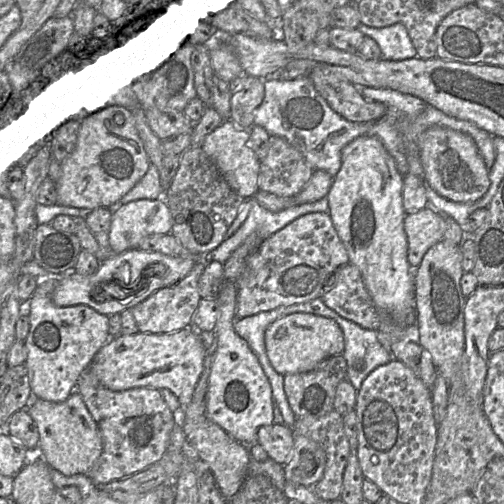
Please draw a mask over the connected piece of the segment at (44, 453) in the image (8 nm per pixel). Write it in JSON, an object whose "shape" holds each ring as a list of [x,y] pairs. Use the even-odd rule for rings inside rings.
{"shape":[[[73,391],[66,401],[58,403],[35,397],[26,409],[38,427],[41,458],[52,469],[66,476],[86,475],[102,453],[103,440],[81,394]]]}

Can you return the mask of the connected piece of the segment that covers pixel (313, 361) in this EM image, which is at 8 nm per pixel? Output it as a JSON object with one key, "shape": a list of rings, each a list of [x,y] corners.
{"shape":[[[294,313],[277,319],[264,333],[265,349],[273,368],[281,375],[308,372],[323,360],[341,355],[345,342],[337,322],[311,313]]]}

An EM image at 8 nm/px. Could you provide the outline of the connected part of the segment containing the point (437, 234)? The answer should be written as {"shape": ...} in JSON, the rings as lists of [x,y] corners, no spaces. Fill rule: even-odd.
{"shape":[[[430,206],[406,214],[404,231],[408,242],[408,262],[412,269],[417,269],[428,250],[443,239],[444,215]]]}

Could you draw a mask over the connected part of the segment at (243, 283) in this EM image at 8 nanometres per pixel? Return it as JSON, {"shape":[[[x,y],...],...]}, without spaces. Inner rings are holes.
{"shape":[[[311,212],[302,215],[262,240],[259,247],[247,258],[244,268],[235,284],[236,318],[243,318],[279,306],[304,303],[321,298],[326,282],[334,273],[349,263],[347,250],[341,241],[332,219],[327,212]]]}

